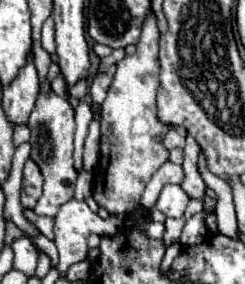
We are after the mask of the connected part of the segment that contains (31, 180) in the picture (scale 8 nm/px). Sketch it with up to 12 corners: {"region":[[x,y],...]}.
{"region":[[32,159],[24,165],[22,205],[34,209],[42,195],[42,173]]}

